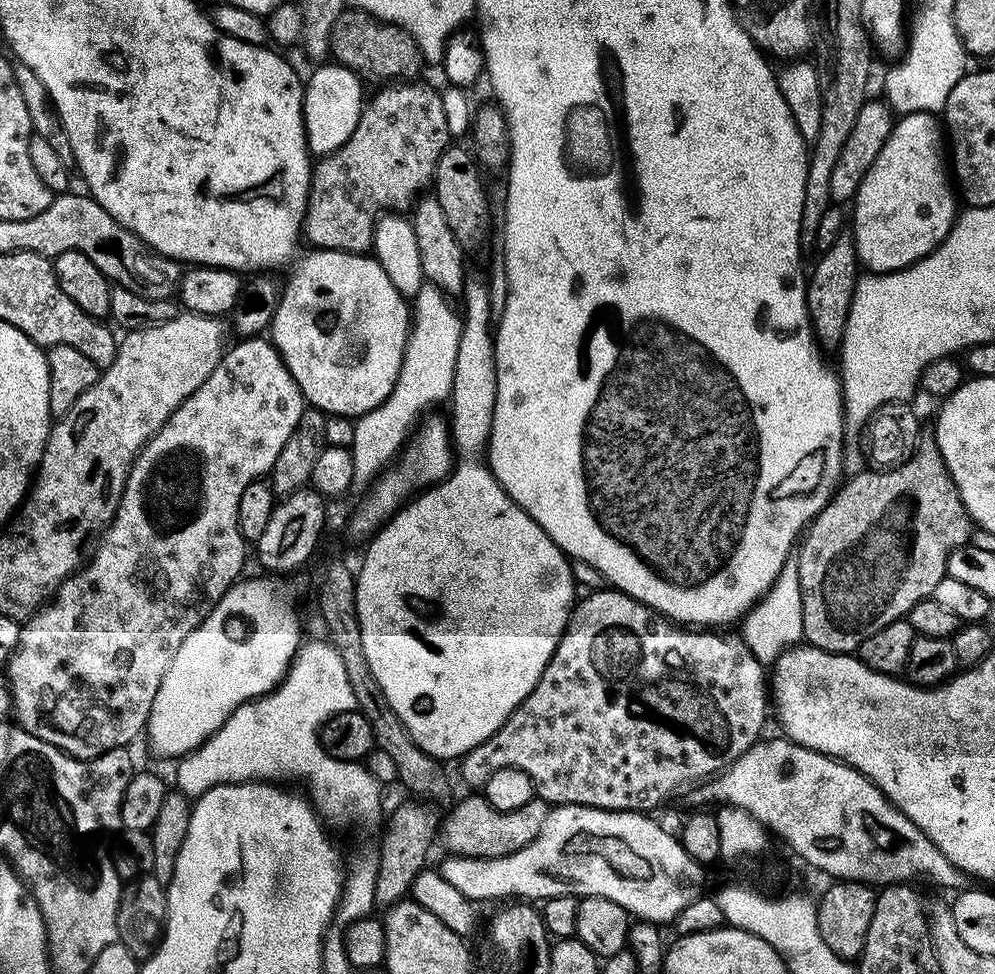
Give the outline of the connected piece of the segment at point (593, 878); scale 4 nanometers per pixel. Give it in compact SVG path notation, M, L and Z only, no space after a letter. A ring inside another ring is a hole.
M561 804L549 811L542 834L538 834L530 846L522 846L522 850L502 858L448 854L438 865L438 871L446 882L450 882L450 886L454 886L454 890L462 890L465 898L473 902L498 900L502 896L519 898L524 902L543 902L555 896L601 896L610 898L610 902L618 902L618 906L626 909L629 917L637 921L664 926L675 920L679 912L686 910L686 906L690 906L698 892L696 887L704 880L705 869L680 845L673 833L671 836L652 819L651 815L643 812L607 812L605 808Z

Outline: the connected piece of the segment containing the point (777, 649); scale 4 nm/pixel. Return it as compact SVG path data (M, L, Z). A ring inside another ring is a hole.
M788 559L782 566L778 578L768 587L767 592L752 606L751 612L743 617L742 635L746 646L758 658L760 663L768 666L787 652L789 648L799 645L804 635L802 626L802 586L798 582L798 566L795 559Z

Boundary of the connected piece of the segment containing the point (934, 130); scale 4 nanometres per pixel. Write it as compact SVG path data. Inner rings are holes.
M933 113L901 115L893 123L892 133L882 146L878 158L874 158L870 170L856 186L854 203L851 205L853 208L850 235L852 245L856 248L857 261L863 267L865 264L869 273L896 272L900 268L909 268L923 256L930 255L947 238L948 231L956 223L957 197L954 195L949 173L948 176L944 173L944 156L940 153L940 128L942 132L941 121Z

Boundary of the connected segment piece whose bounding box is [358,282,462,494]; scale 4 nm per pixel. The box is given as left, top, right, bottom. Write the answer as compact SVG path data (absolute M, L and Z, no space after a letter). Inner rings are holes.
M423 283L414 297L408 341L394 382L394 390L374 410L359 421L361 494L376 483L378 477L399 457L406 441L413 435L418 421L431 404L447 401L452 394L454 366L458 362L461 317L451 308L449 297L434 284ZM421 415L421 416L420 416ZM420 416L420 417L419 417ZM417 419L417 420L416 420Z

